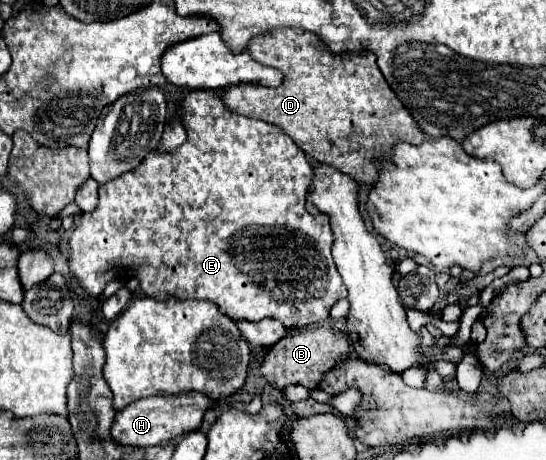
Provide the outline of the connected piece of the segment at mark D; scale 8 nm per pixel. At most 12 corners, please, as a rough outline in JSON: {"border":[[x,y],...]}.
{"border":[[302,28],[246,50],[278,88],[228,86],[224,106],[372,186],[380,156],[426,136],[370,52]]}

